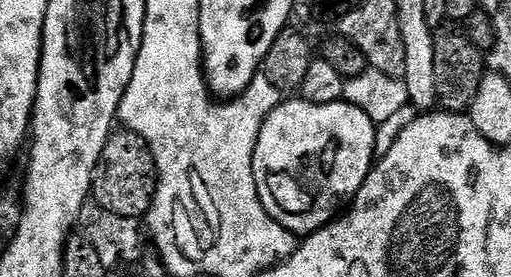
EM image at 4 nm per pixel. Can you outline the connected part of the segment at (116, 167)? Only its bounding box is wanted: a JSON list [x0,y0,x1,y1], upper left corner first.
[92,130,157,220]

